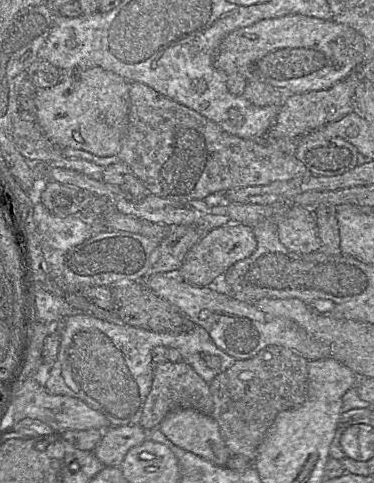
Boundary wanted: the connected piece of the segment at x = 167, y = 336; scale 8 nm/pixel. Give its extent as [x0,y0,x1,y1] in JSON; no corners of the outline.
[42,315,236,426]

